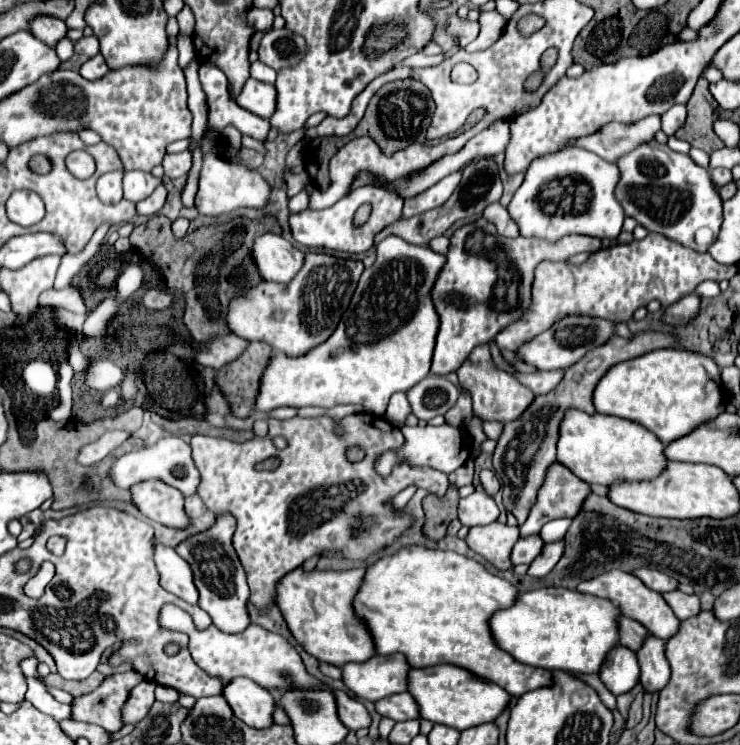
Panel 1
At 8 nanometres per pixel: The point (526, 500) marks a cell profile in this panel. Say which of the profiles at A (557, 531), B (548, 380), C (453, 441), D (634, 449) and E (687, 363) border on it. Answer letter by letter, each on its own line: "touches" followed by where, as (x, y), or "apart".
A: apart
B: touches (554, 388)
C: apart
D: touches (563, 421)
E: touches (619, 363)

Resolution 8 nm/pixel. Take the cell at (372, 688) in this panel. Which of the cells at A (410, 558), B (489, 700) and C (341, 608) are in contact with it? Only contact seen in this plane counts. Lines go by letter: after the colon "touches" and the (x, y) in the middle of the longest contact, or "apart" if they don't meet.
A: touches (395, 653)
B: touches (408, 679)
C: touches (358, 662)

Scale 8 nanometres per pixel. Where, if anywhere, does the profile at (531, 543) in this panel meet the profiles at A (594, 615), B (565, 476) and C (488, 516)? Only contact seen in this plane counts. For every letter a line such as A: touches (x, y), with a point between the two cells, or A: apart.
A: apart
B: touches (529, 534)
C: apart

